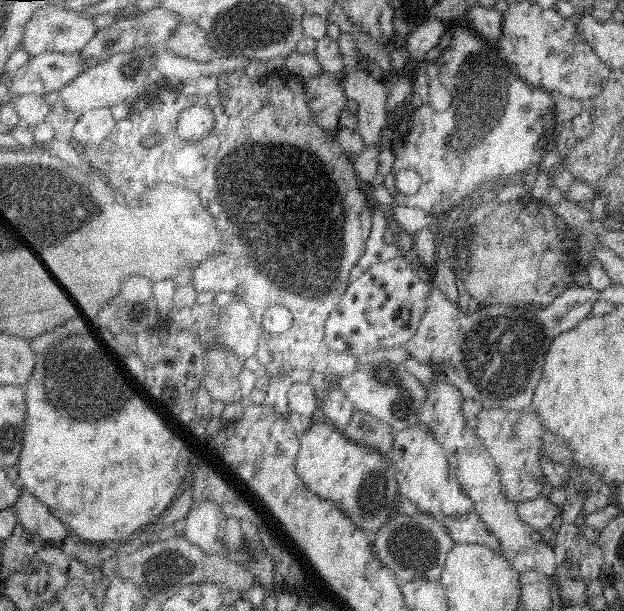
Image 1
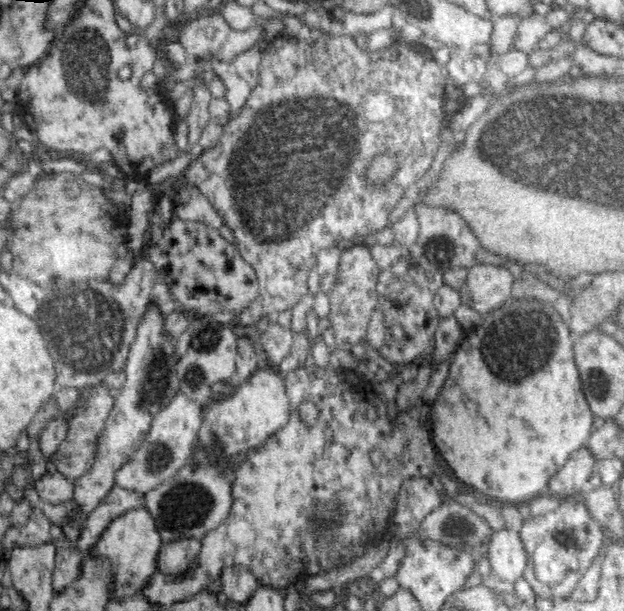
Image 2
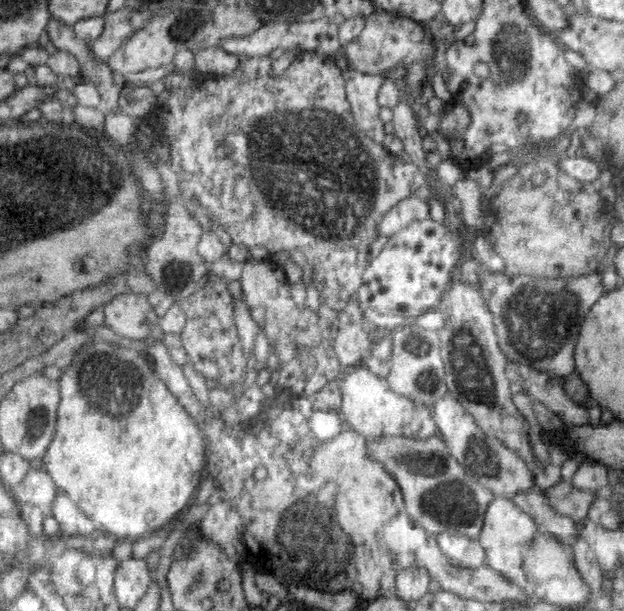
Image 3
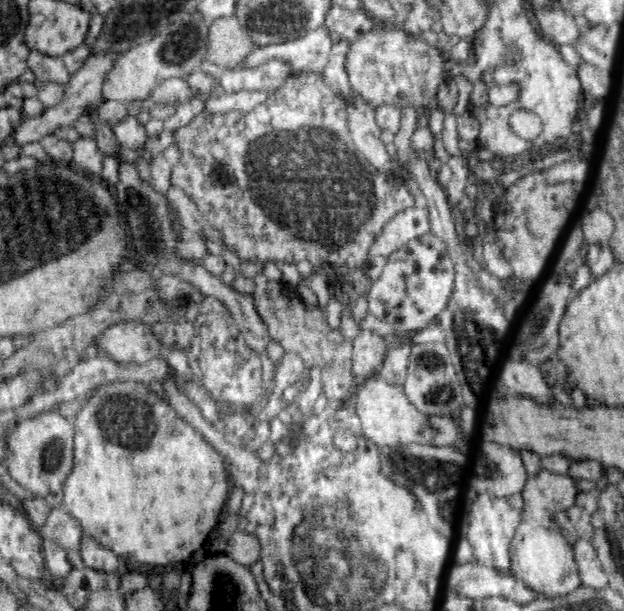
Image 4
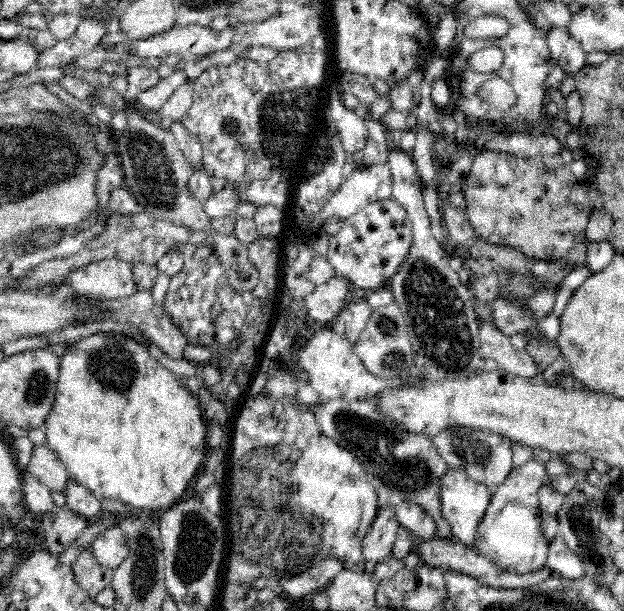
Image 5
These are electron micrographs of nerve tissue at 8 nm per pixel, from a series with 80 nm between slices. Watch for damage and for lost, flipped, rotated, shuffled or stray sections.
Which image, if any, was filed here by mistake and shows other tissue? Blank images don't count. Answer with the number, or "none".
none

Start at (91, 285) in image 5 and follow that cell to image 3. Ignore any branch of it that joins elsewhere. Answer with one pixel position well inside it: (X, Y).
(128, 315)

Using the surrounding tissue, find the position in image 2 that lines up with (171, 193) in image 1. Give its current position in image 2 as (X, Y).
(398, 137)

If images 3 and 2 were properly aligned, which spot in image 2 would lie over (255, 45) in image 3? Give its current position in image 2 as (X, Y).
(341, 29)

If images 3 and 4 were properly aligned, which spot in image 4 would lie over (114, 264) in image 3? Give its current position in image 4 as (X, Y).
(116, 292)

